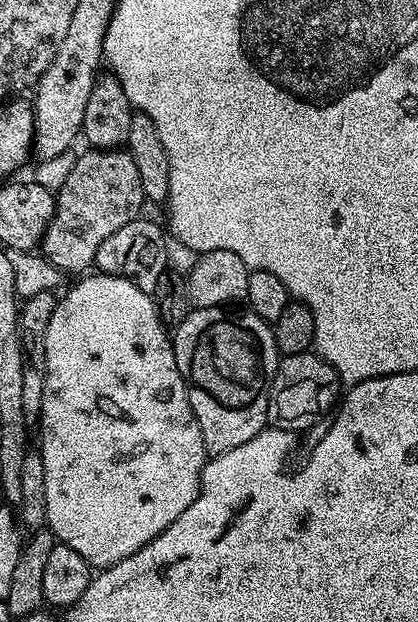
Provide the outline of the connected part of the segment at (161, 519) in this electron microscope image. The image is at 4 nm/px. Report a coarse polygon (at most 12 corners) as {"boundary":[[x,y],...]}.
{"boundary":[[95,275],[45,331],[46,524],[151,544],[209,460],[152,294]]}

